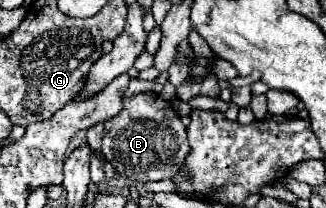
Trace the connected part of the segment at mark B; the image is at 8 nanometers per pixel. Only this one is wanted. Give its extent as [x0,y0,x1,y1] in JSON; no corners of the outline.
[101,91,189,183]

